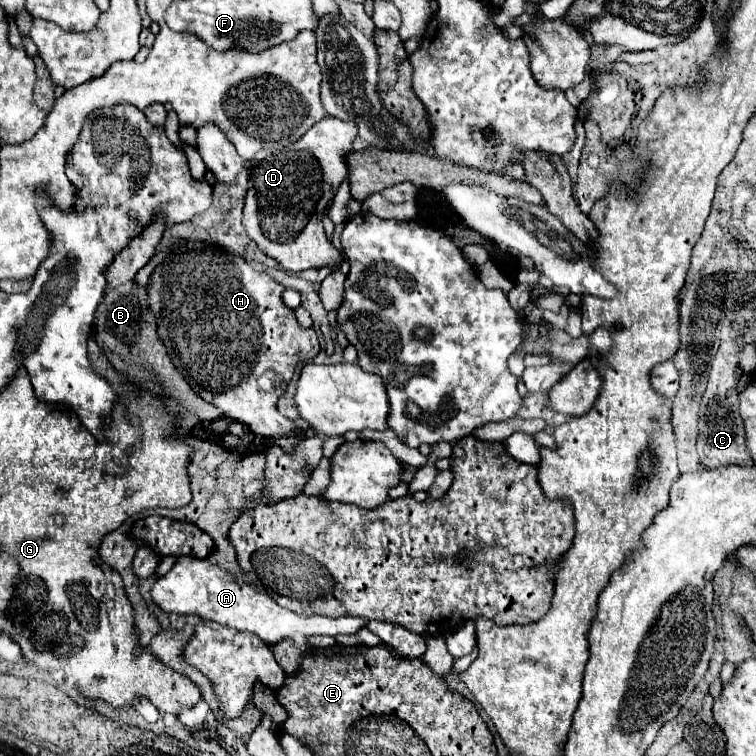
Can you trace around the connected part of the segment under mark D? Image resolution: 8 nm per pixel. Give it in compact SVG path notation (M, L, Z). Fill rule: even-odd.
M326 115L294 145L278 151L262 149L250 161L250 189L244 205L244 227L252 241L286 271L338 267L344 253L338 251L324 235L322 215L334 199L338 185L348 177L346 153L352 153L358 125Z

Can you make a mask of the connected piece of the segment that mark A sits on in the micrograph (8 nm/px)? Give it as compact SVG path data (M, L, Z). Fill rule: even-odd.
M180 557L178 563L162 575L152 585L152 599L154 603L170 613L182 613L182 615L198 615L206 621L216 621L224 627L232 627L238 631L250 631L258 635L266 645L274 645L282 639L294 637L294 635L340 635L340 633L358 633L362 627L368 625L368 619L364 617L322 617L322 615L310 615L302 617L286 607L280 607L272 597L262 593L258 587L244 583L236 575L220 569L218 565L208 563L206 559L196 557Z

